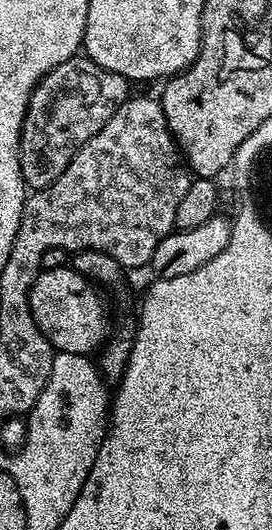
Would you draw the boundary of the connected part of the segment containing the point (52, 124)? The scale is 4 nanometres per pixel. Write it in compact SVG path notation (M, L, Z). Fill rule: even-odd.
M84 54L72 56L67 62L55 66L37 83L37 87L29 95L29 105L25 111L25 121L21 127L21 141L19 142L19 166L25 179L25 187L29 190L46 188L67 170L71 158L84 146L99 130L103 130L105 123L115 114L120 104L130 99L130 81L115 74L111 70L103 70L95 61Z

